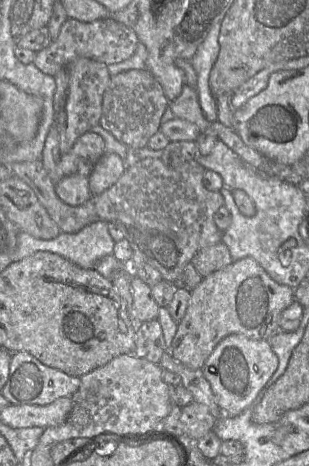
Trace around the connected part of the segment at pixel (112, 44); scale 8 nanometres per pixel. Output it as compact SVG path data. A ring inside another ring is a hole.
M68 18L61 26L57 39L48 47L36 52L33 63L40 71L50 76L55 76L80 57L90 58L109 66L130 58L138 43L137 35L131 28L113 19L85 23Z

